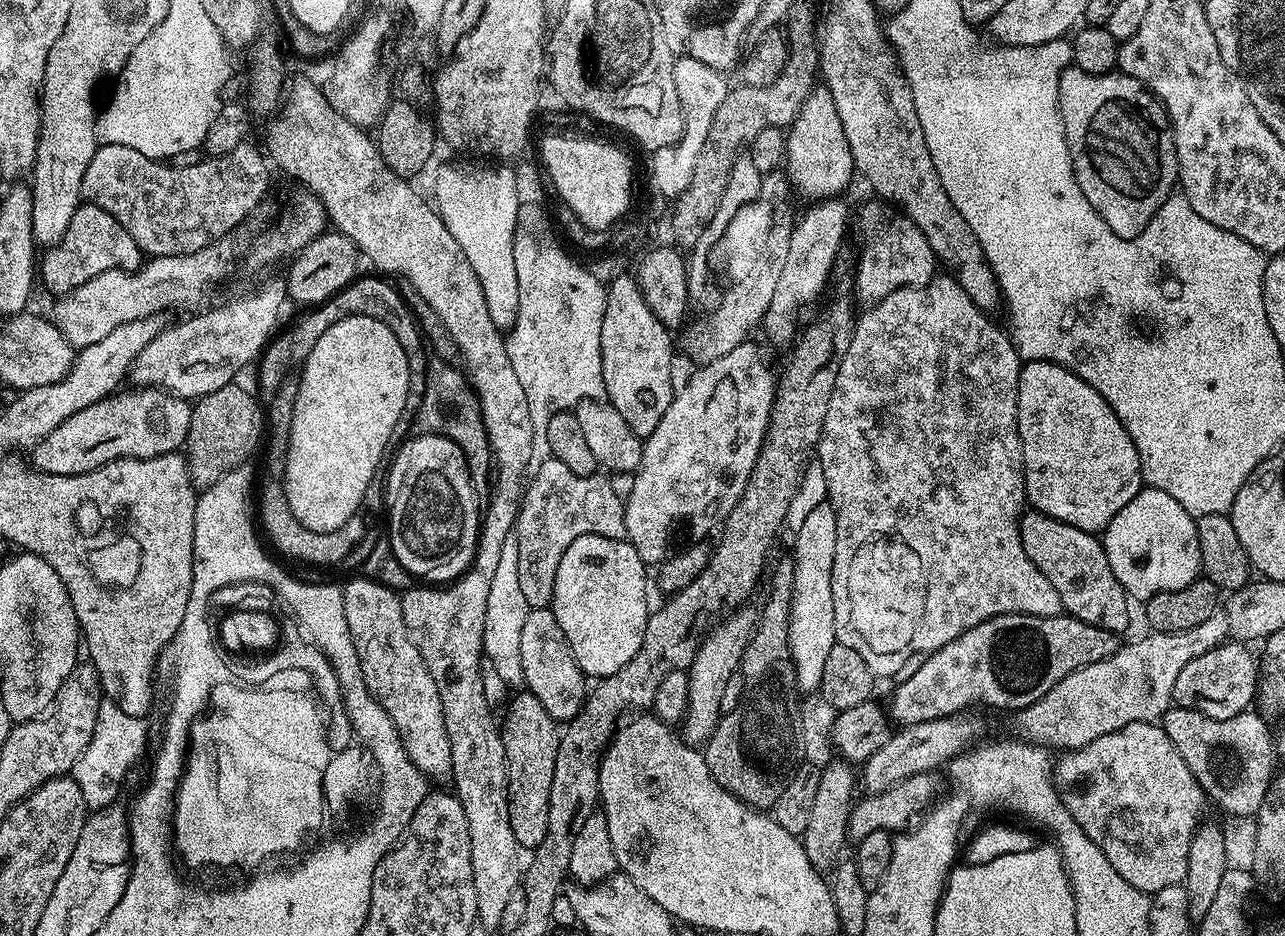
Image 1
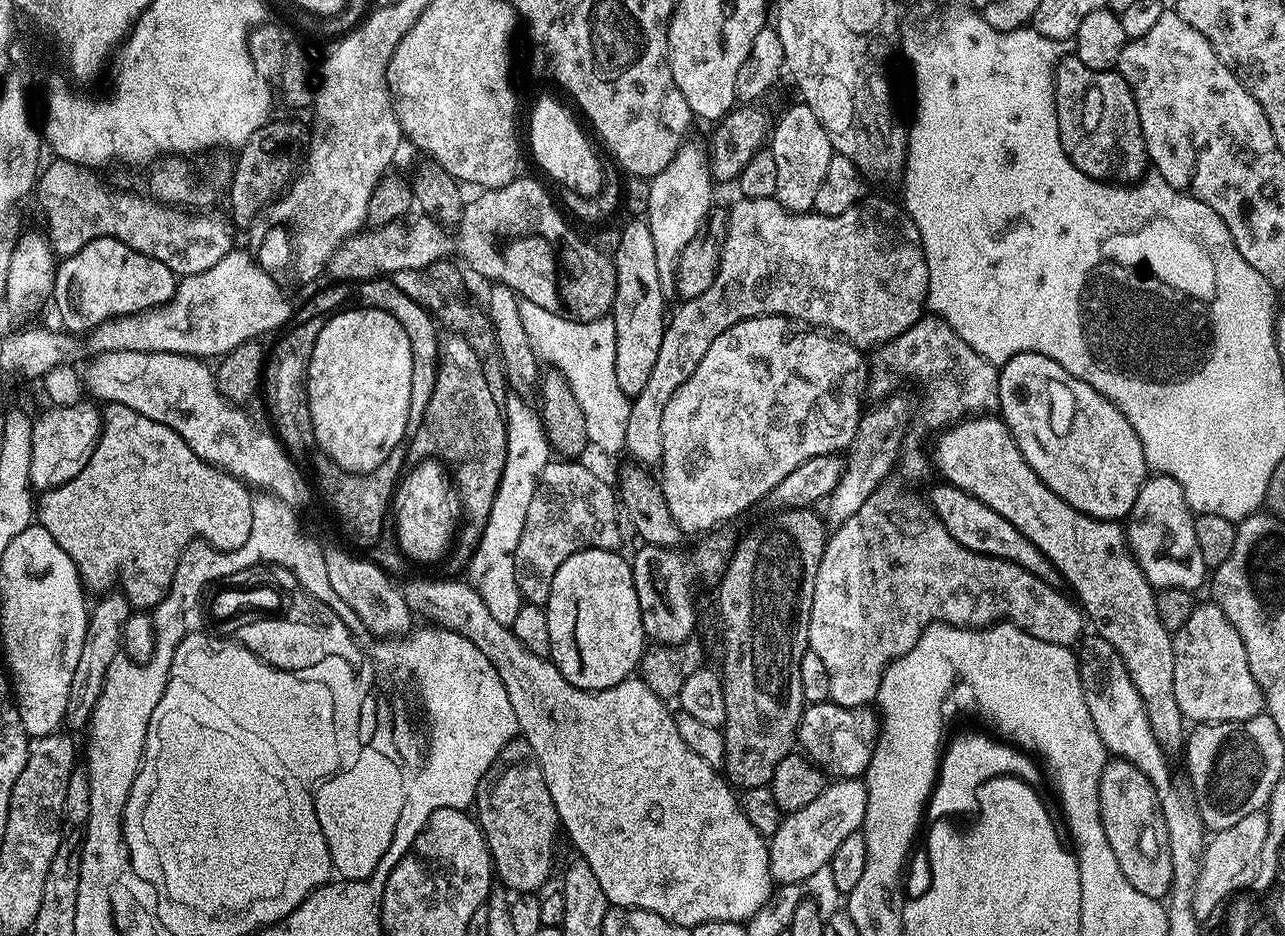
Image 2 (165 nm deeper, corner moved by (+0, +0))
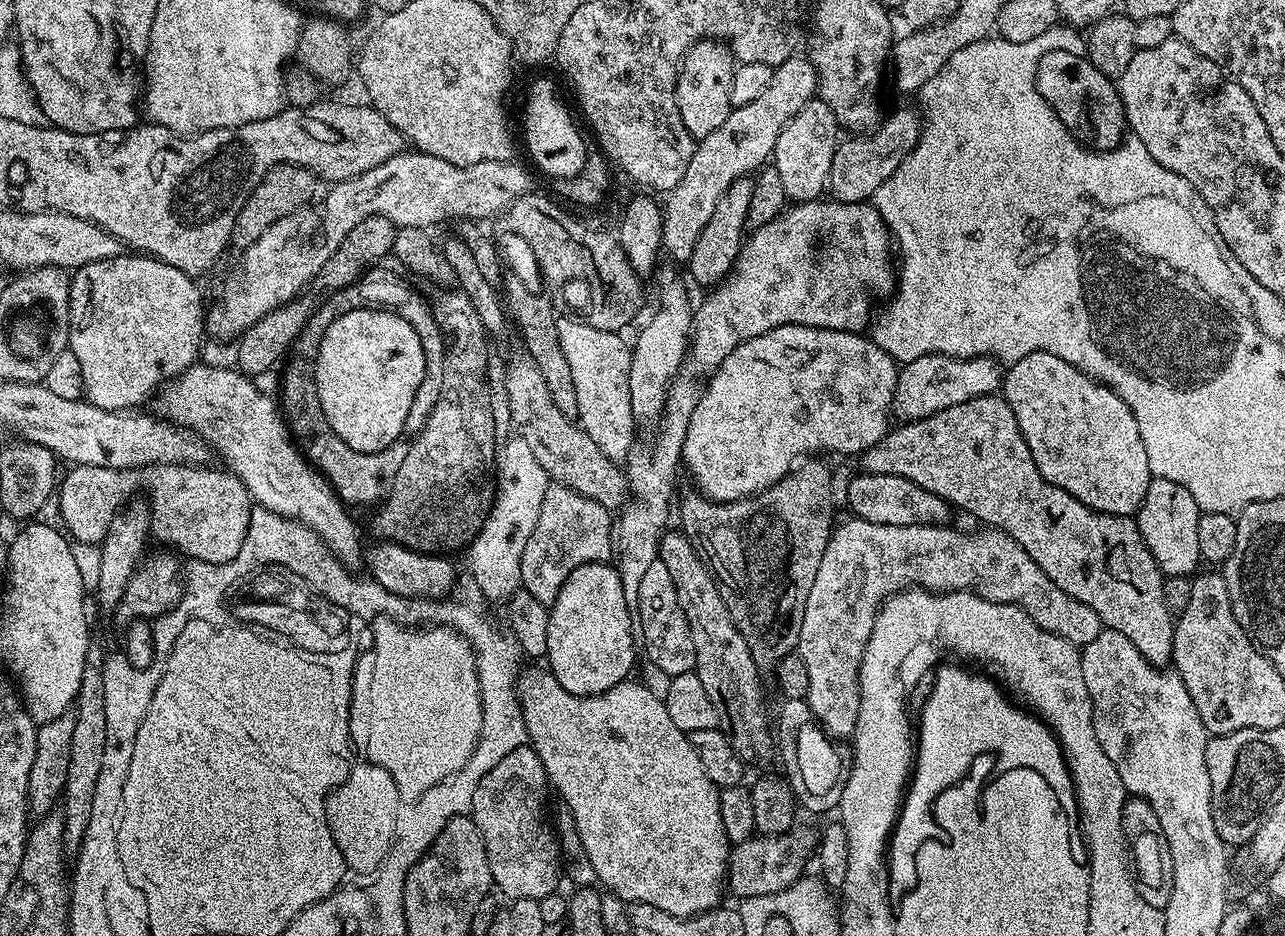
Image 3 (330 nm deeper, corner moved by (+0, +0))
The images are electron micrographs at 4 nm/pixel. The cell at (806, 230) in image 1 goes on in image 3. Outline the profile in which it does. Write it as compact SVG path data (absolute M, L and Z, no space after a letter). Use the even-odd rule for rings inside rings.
M902 108L881 121L872 132L839 141L831 162L827 191L831 199L842 204L862 204L871 201L872 195L894 174L909 152L920 140L921 117L915 109Z

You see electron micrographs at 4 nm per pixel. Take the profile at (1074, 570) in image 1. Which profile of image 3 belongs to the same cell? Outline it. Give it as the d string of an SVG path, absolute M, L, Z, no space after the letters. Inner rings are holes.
M861 471L859 475L848 484L848 504L852 507L851 515L855 519L874 522L882 526L910 526L911 524L944 526L954 515L954 509L948 501L910 482L910 478L866 471Z

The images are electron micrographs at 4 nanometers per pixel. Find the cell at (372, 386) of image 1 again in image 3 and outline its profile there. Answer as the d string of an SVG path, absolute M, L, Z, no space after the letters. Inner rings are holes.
M360 308L342 314L323 335L314 363L320 408L334 434L342 438L347 446L366 454L374 454L404 436L406 416L414 403L414 394L423 376L422 347L410 323L395 312L379 308Z

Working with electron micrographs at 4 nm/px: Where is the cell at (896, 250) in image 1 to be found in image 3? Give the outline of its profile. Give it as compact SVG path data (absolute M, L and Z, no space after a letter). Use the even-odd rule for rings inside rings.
M821 198L819 200L805 200L796 202L787 210L781 212L778 218L774 218L774 222L766 222L766 226L755 229L745 239L741 249L740 257L736 259L736 267L732 269L726 282L715 287L704 301L699 301L698 307L694 312L692 322L692 331L690 333L690 347L684 357L684 365L680 368L680 372L672 379L671 386L668 387L668 400L664 403L664 410L660 413L658 427L656 432L656 441L649 448L633 447L626 461L626 475L628 478L628 491L630 493L631 502L623 505L622 511L618 516L618 523L614 528L614 566L618 570L618 578L622 578L622 594L626 594L626 606L635 610L638 606L638 586L642 583L642 577L646 574L646 569L654 563L660 555L660 537L664 523L668 520L668 507L673 507L674 496L672 500L672 491L676 488L676 467L679 469L682 464L682 446L686 438L686 430L690 426L690 414L694 414L694 406L698 406L700 394L702 391L702 382L707 381L715 372L716 368L728 355L740 345L741 340L749 340L755 336L766 334L772 328L778 326L786 326L787 324L801 324L802 326L810 326L811 328L833 328L834 330L842 330L843 332L859 332L863 333L869 327L872 316L872 299L875 296L891 297L898 288L898 268L894 263L894 241L891 232L882 214L878 214L876 205L871 202L862 204L842 204L839 200L831 198Z

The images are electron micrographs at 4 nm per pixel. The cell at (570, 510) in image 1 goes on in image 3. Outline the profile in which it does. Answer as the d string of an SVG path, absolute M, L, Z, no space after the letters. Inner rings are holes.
M549 483L542 498L538 526L522 550L523 591L534 594L538 602L551 605L558 598L558 590L578 566L602 564L614 556L614 516L609 509L557 483Z

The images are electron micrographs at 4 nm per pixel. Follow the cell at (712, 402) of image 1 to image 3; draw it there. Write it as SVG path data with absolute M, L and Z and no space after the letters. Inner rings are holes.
M787 324L772 328L761 336L741 340L740 345L712 373L706 387L701 391L698 406L694 406L694 414L690 414L690 426L686 430L686 438L682 446L682 464L685 469L688 467L688 472L696 483L693 484L695 491L706 499L716 500L720 504L744 500L748 496L756 495L757 492L765 492L767 488L777 484L783 476L787 476L797 462L813 454L824 454L820 452L841 452L844 456L852 456L855 452L856 455L863 454L867 448L877 444L890 431L888 416L893 415L892 399L896 389L897 371L897 361L893 360L890 354L886 354L886 350L882 350L882 346L878 346L875 340L859 332Z

